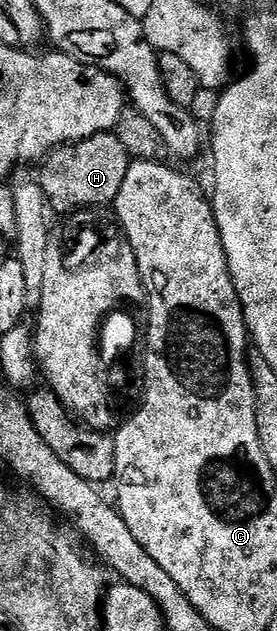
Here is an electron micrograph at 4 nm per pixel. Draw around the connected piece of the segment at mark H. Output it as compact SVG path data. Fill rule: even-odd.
M115 132L95 134L80 142L57 146L43 159L38 181L53 211L108 208L116 201L118 191L122 188L122 180L126 180L129 165L126 148Z

